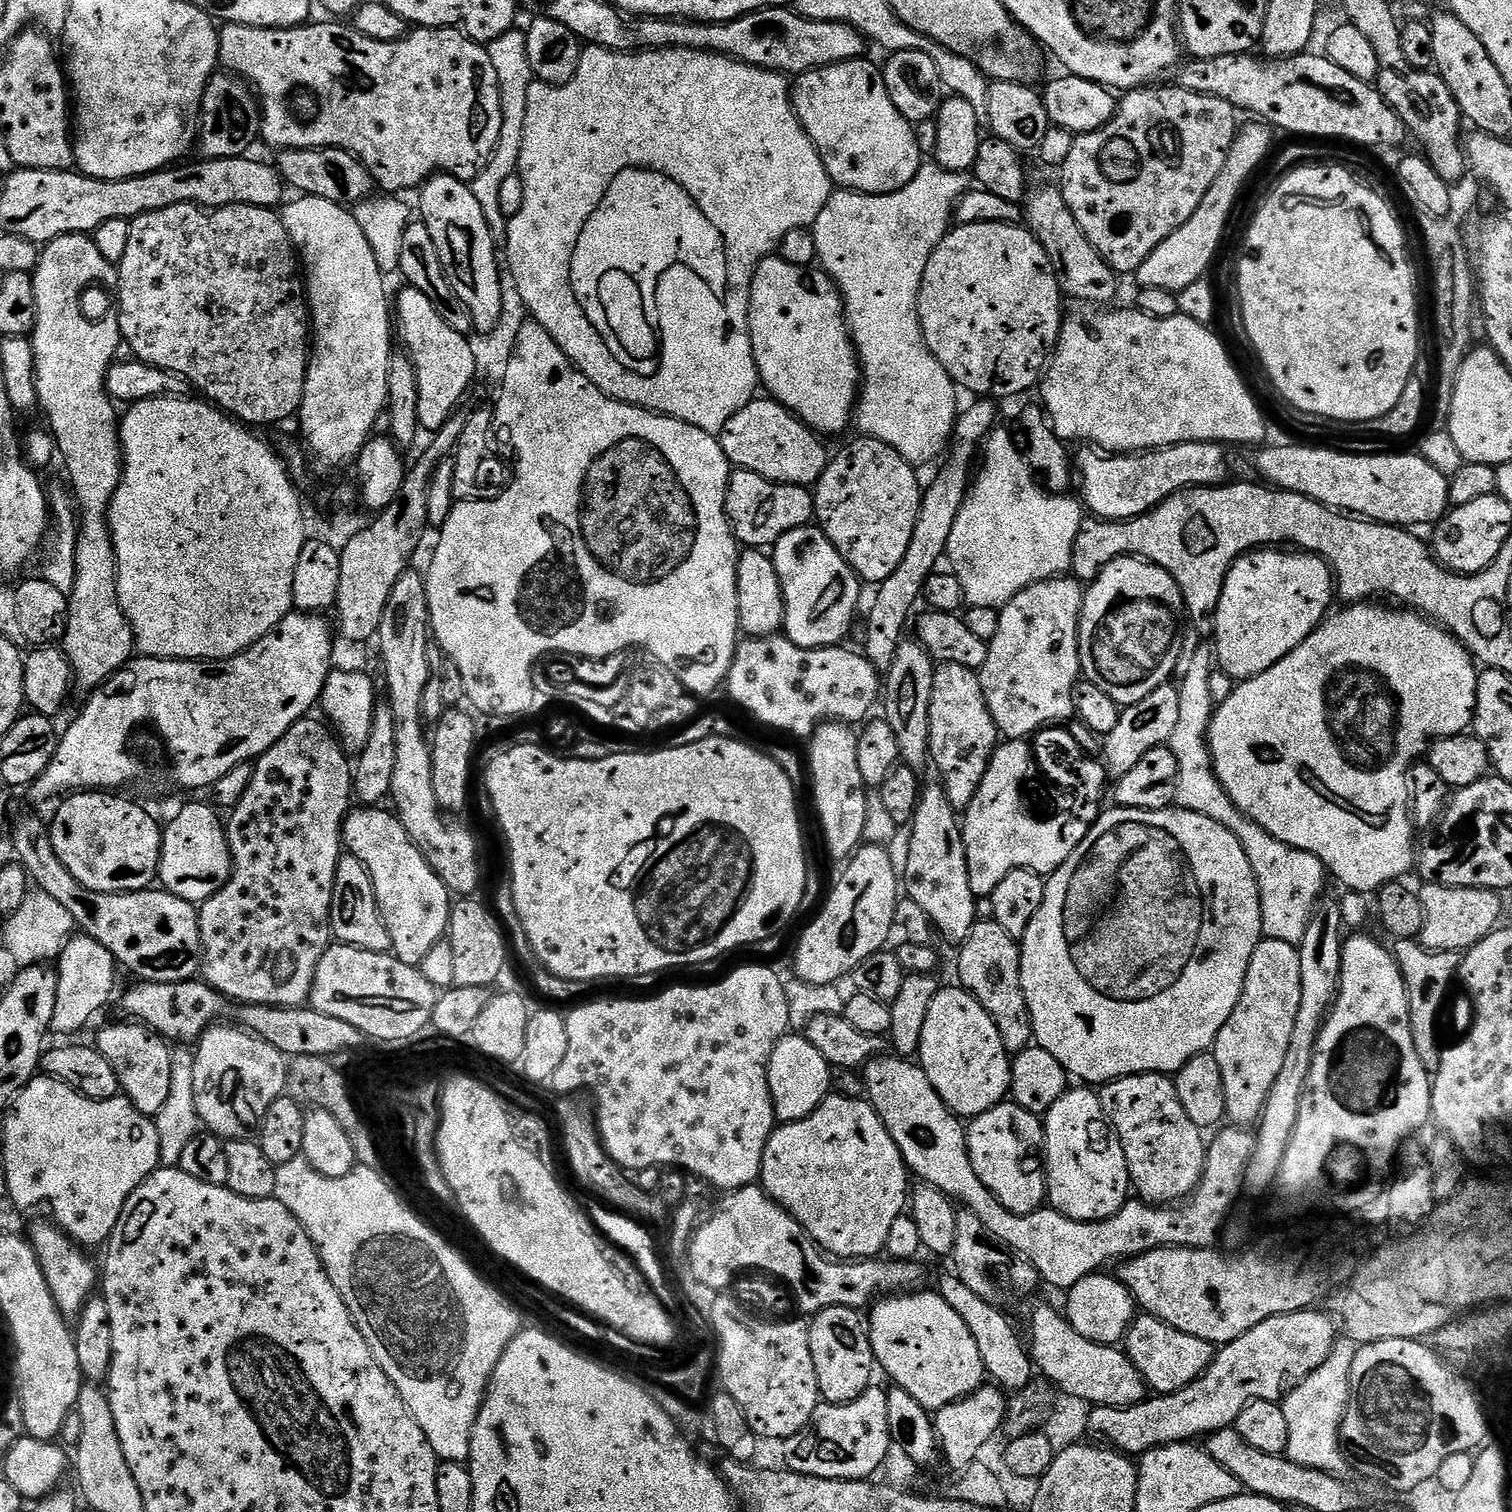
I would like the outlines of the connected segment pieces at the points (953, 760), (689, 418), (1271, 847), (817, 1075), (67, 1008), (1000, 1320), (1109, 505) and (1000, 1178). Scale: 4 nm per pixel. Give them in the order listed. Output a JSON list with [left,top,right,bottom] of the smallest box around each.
[[928,663,998,810],[507,46,970,464],[1170,642,1326,946],[768,1034,833,1124],[51,934,116,1038],[938,1274,1034,1393],[1074,442,1229,520],[966,1102,1049,1216]]

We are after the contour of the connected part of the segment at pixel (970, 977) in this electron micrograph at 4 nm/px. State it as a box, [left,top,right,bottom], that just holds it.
[959,918,1033,1054]

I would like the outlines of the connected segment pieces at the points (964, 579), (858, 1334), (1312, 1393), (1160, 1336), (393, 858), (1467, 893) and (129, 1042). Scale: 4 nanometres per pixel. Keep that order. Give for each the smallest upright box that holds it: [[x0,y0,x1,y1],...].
[[946,438,1082,610],[810,1306,877,1404],[1282,1338,1357,1473],[1126,1314,1214,1394],[342,806,453,966],[1418,883,1504,954],[94,1022,172,1118]]

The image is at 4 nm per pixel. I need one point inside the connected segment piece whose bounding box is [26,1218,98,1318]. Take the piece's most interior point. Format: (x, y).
(72, 1276)

